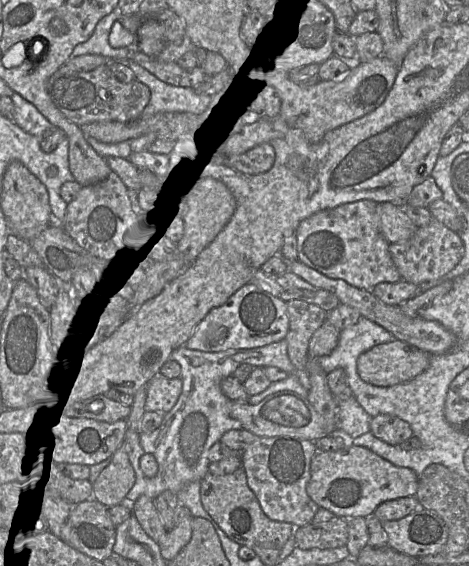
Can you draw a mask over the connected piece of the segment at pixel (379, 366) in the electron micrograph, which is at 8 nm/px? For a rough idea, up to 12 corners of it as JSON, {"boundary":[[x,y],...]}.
{"boundary":[[395,338],[363,352],[357,372],[386,387],[413,379],[429,353]]}

